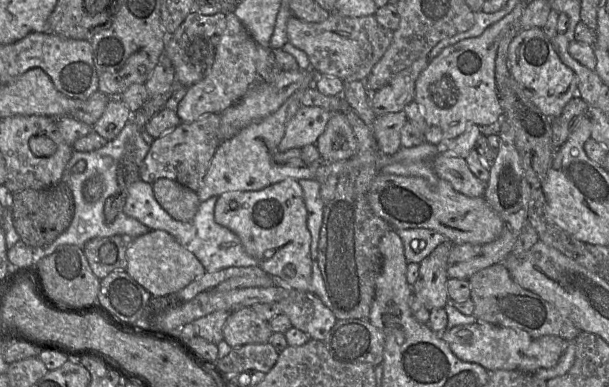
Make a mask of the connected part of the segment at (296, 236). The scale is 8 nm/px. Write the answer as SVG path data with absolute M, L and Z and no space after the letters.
M288 178L257 191L232 191L217 198L214 219L219 225L234 232L247 254L258 261L258 266L278 285L313 293L311 234L307 226L307 209L304 193L298 180Z

